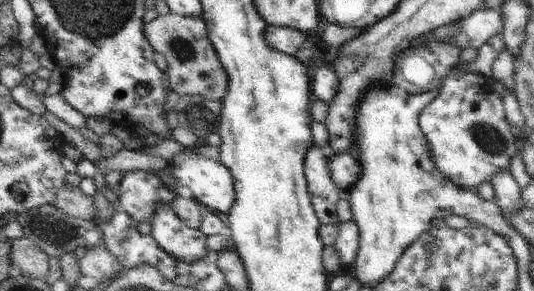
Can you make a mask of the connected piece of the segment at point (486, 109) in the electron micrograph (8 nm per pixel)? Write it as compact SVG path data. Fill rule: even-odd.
M453 70L440 83L439 95L426 105L419 115L419 127L423 135L429 141L429 151L435 167L443 173L445 179L449 179L455 187L477 191L481 183L492 183L493 177L499 171L509 171L510 161L515 151L515 136L505 119L505 109L501 95L493 89L494 81L486 76L475 75L475 73L463 73Z

